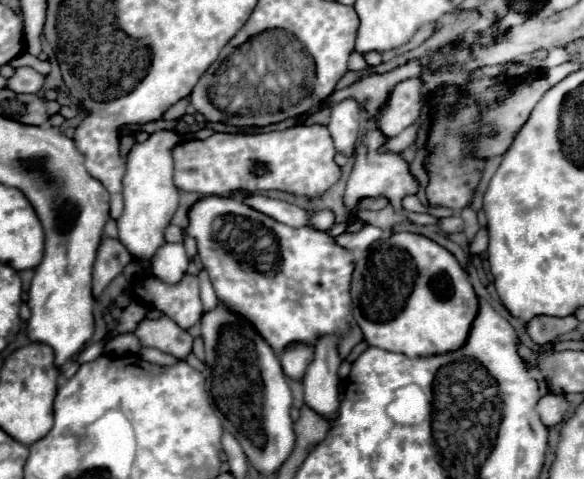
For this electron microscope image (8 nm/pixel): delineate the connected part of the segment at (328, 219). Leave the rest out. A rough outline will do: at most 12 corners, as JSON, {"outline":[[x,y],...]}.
{"outline":[[318,212],[312,216],[312,224],[320,230],[334,226],[332,212]]}

